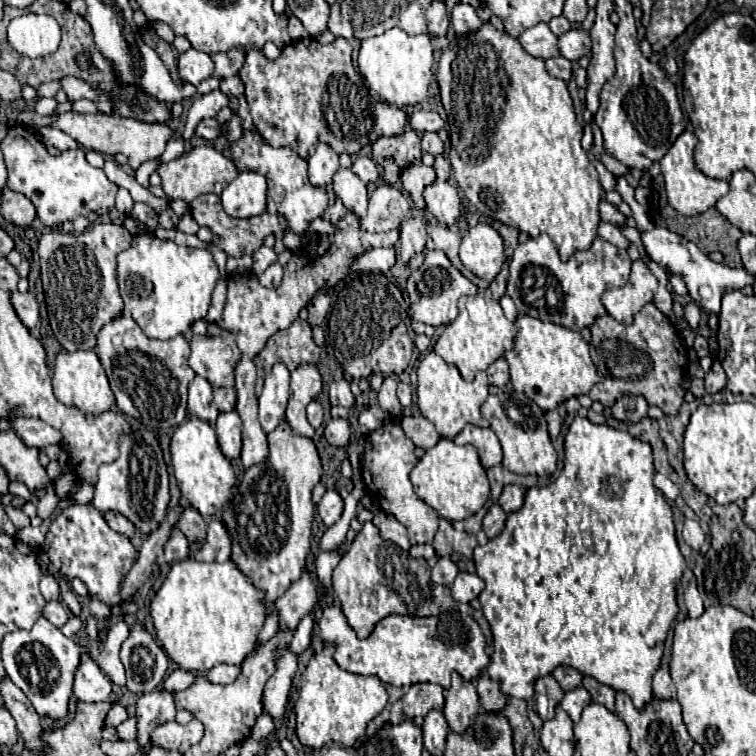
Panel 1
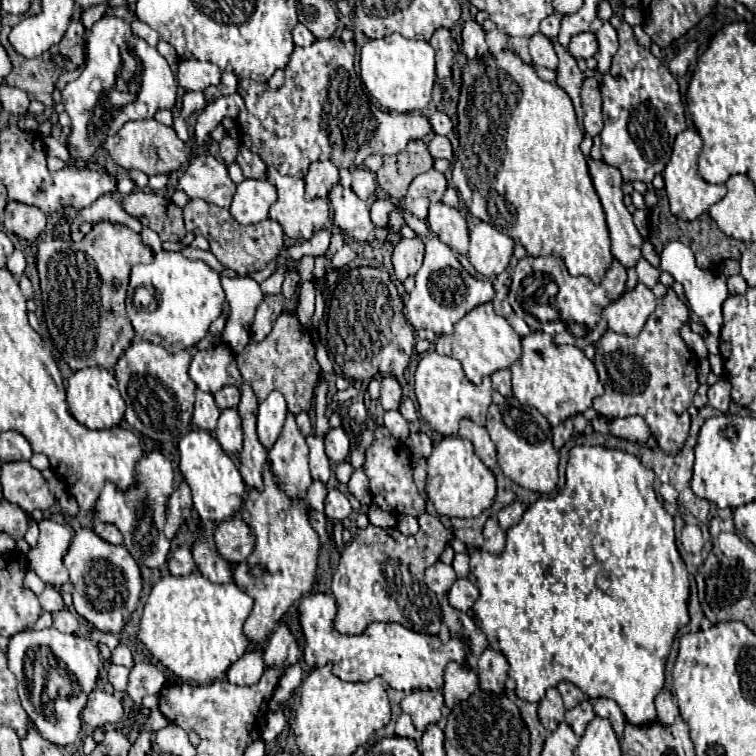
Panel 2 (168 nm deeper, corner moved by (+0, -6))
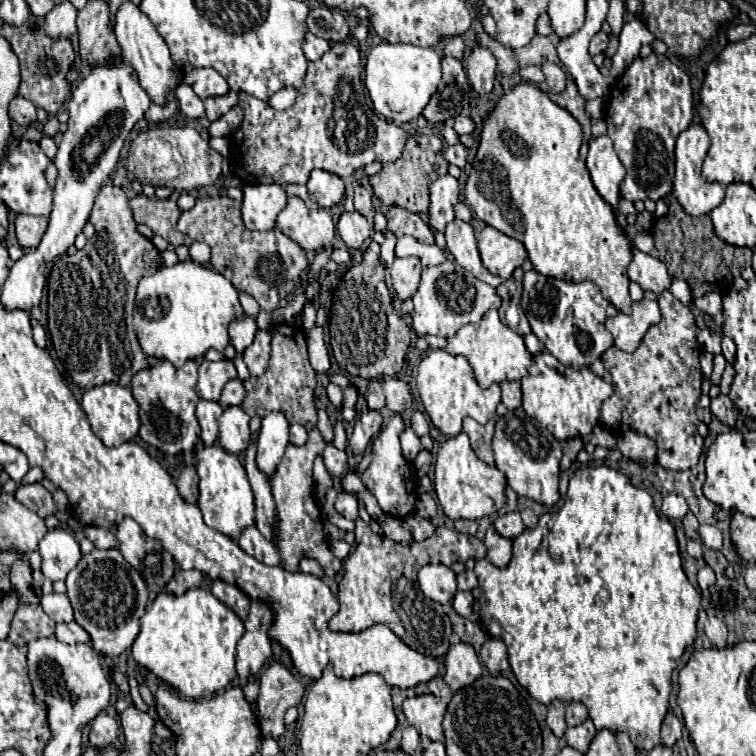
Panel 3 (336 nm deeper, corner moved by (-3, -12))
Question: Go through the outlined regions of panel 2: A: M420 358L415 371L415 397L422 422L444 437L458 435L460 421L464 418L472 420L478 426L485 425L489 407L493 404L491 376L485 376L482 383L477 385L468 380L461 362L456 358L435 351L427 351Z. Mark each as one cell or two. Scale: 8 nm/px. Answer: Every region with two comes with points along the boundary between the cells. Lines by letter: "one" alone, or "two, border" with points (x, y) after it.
A: one

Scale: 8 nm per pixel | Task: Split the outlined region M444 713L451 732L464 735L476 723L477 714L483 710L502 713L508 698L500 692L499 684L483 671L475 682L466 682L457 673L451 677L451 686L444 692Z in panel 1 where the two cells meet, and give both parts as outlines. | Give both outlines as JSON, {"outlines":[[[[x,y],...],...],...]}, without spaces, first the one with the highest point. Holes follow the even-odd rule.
{"outlines":[[[[485,670],[474,683],[481,702],[481,709],[490,713],[502,713],[507,706],[508,698],[500,692],[499,684],[491,680]]],[[[457,673],[451,677],[451,686],[444,692],[444,713],[451,732],[464,735],[476,723],[481,702],[474,682],[466,682]]]]}

